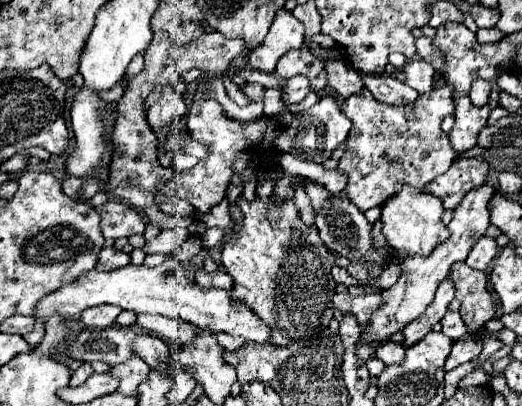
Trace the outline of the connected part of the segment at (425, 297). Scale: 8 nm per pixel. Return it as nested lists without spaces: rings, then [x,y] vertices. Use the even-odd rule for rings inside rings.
[[[488,182],[470,190],[470,194],[466,194],[466,198],[462,200],[462,206],[458,206],[458,210],[454,210],[454,218],[448,224],[450,238],[446,242],[442,242],[442,246],[438,246],[438,250],[434,250],[434,254],[430,254],[426,258],[406,256],[406,260],[402,264],[402,276],[398,278],[398,282],[392,288],[388,288],[386,292],[382,290],[382,296],[386,298],[386,302],[374,312],[374,318],[370,320],[370,330],[366,330],[366,334],[362,334],[362,342],[358,344],[358,358],[368,360],[372,356],[372,348],[368,346],[370,342],[390,338],[396,330],[402,330],[408,322],[418,318],[418,314],[422,314],[422,310],[426,310],[426,306],[434,298],[438,284],[448,276],[452,264],[462,262],[468,256],[468,252],[472,250],[472,246],[486,234],[486,230],[490,226],[488,208],[490,208],[492,196],[494,196],[494,186]]]

